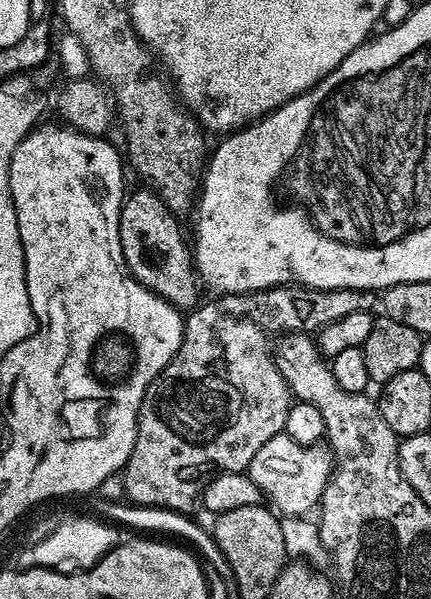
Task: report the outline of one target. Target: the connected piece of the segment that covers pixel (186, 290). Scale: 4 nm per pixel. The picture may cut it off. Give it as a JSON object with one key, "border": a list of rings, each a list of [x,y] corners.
{"border":[[[144,188],[130,192],[119,210],[118,233],[126,265],[134,279],[155,295],[180,309],[192,308],[198,300],[199,287],[193,257],[188,242],[186,245],[183,239],[178,216],[168,209],[156,191]]]}

